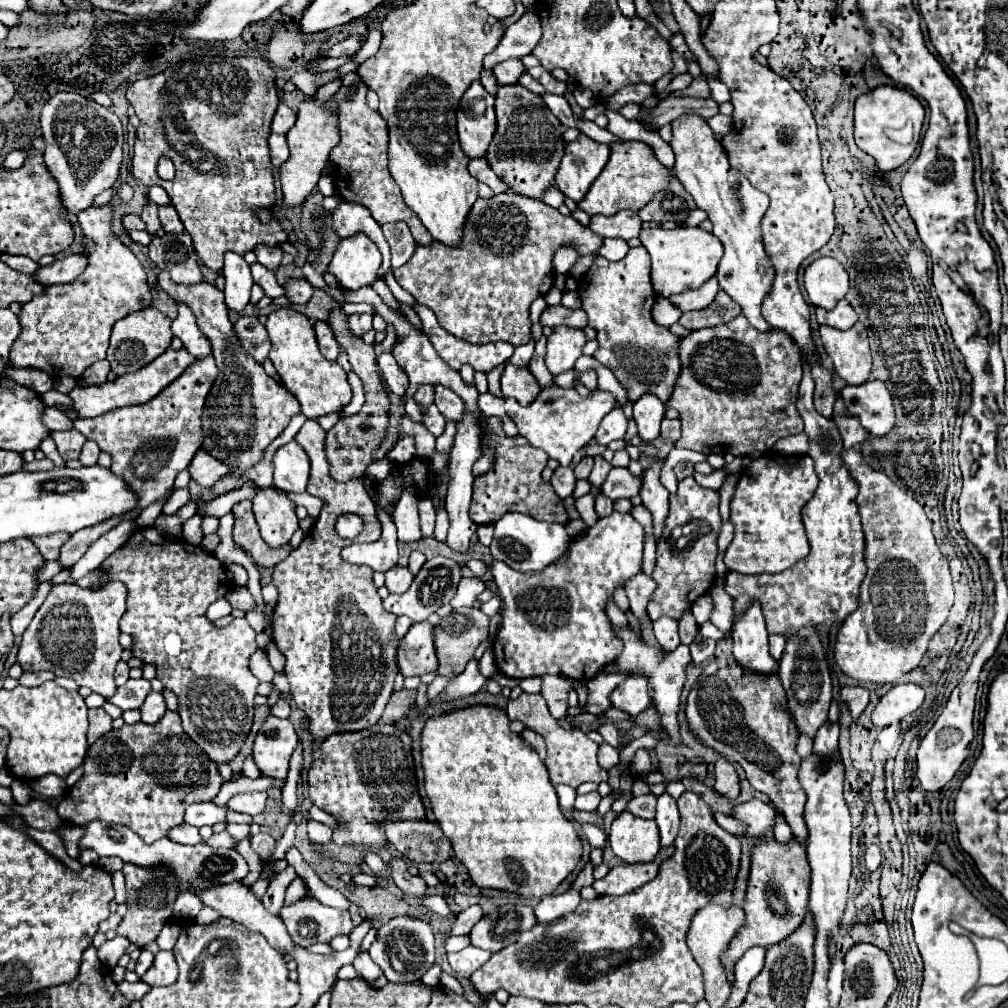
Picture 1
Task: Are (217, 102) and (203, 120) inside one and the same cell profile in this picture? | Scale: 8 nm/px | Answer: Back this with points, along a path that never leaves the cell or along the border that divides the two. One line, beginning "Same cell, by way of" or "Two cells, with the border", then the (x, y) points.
Same cell, by way of (216, 116)

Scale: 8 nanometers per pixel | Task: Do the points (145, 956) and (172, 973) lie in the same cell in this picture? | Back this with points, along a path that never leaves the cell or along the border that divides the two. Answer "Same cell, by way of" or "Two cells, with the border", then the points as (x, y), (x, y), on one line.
Two cells, with the border (141, 978), (146, 974), (146, 971), (148, 971), (148, 969), (150, 969), (150, 967), (152, 966), (152, 963), (155, 959), (155, 955)

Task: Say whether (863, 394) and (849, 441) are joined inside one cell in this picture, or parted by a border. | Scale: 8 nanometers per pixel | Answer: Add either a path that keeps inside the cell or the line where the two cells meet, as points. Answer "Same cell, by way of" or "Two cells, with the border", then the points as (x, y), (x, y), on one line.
Two cells, with the border (841, 413), (842, 417), (856, 418), (857, 422), (860, 422), (860, 425), (869, 433), (870, 437)

